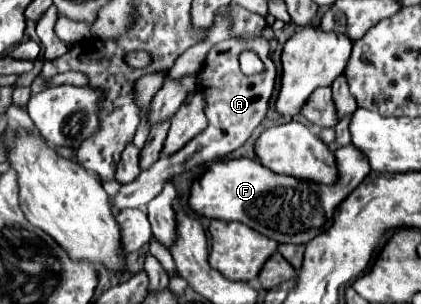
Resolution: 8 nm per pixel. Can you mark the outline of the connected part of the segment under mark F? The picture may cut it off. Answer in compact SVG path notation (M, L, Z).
M353 145L339 147L335 151L335 161L339 175L333 185L319 185L289 175L277 175L259 161L247 157L215 161L203 173L195 175L189 193L189 207L199 217L245 223L277 243L309 243L313 237L331 227L339 203L343 203L343 199L347 199L347 195L371 171L367 157Z

